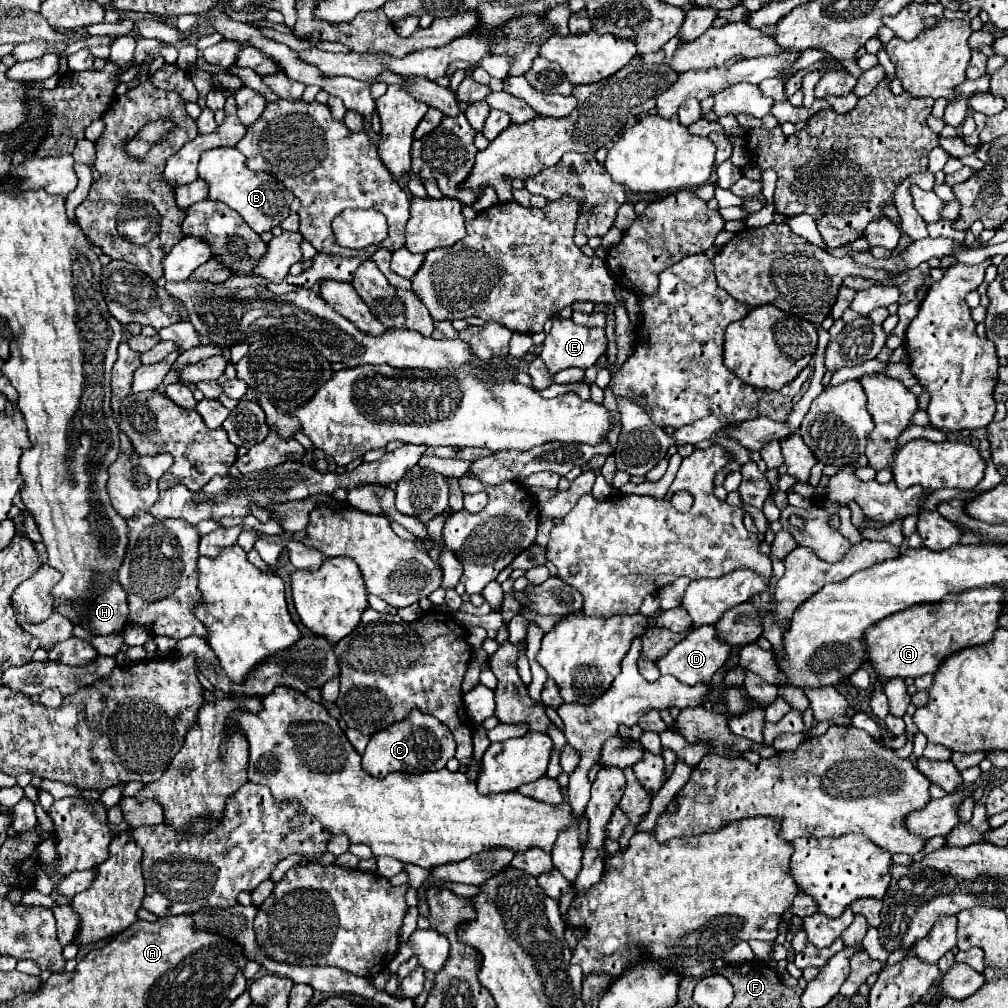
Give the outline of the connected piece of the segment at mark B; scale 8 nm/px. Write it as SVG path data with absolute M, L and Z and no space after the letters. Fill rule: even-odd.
M213 148L201 156L199 162L199 178L209 184L209 198L225 202L231 210L239 212L239 216L257 232L269 232L279 226L289 216L289 206L293 202L291 190L287 190L277 178L265 172L253 172L245 164L245 156L237 148Z

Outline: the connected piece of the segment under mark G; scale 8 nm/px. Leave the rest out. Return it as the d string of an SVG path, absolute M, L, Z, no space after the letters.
M995 588L967 590L967 594L959 594L959 598L949 602L939 602L935 606L911 606L905 612L893 614L863 634L867 660L881 682L935 674L941 662L953 652L993 640L993 634L999 628L997 620L1003 610L1003 606L999 606L1001 596L1003 590Z

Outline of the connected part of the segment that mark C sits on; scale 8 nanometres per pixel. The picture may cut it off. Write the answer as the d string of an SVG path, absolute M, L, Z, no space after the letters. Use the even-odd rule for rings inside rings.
M413 710L407 720L397 722L371 736L367 750L363 754L363 768L375 778L385 778L389 772L423 774L445 768L447 760L453 758L453 754L455 754L455 740L447 730L447 726L443 726L437 718Z

